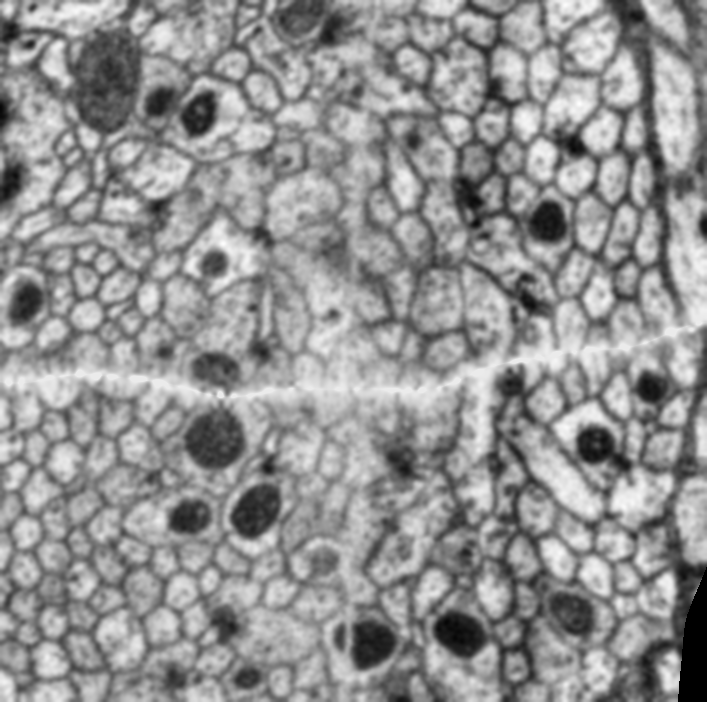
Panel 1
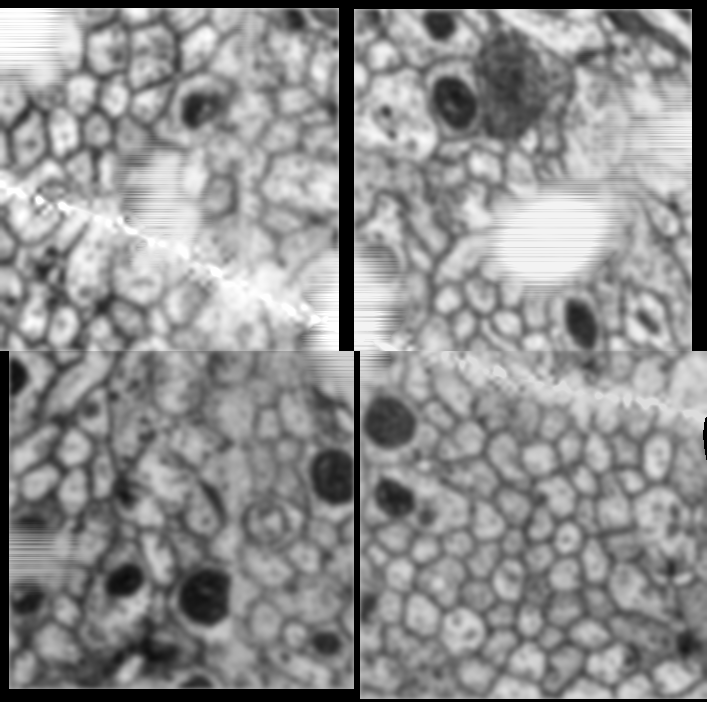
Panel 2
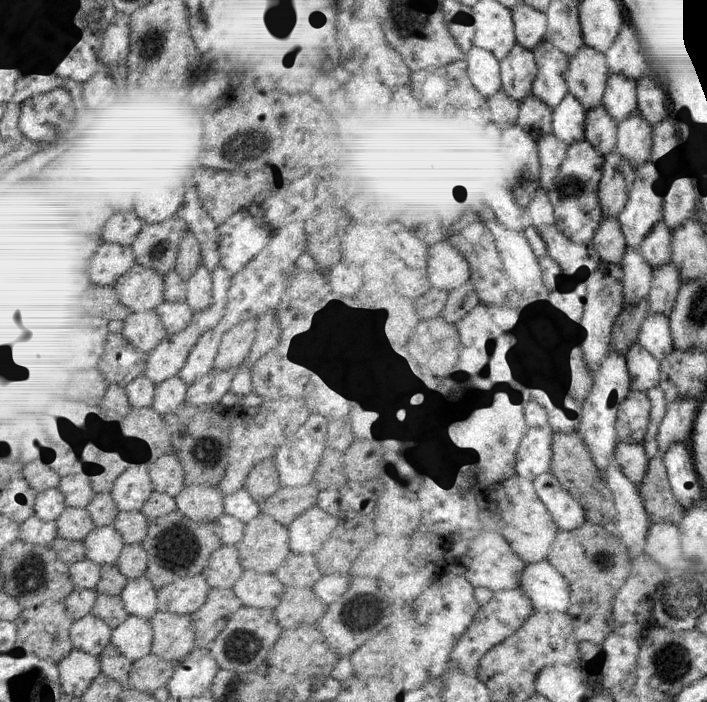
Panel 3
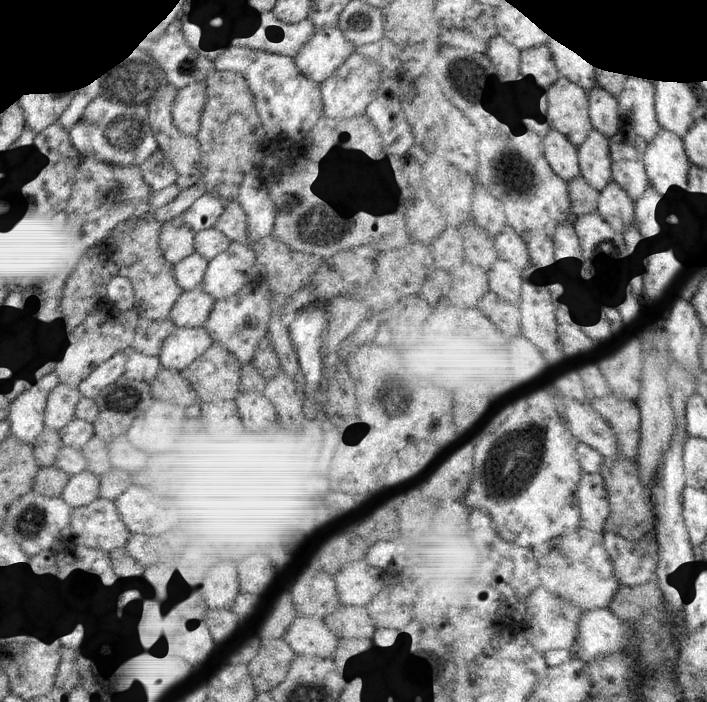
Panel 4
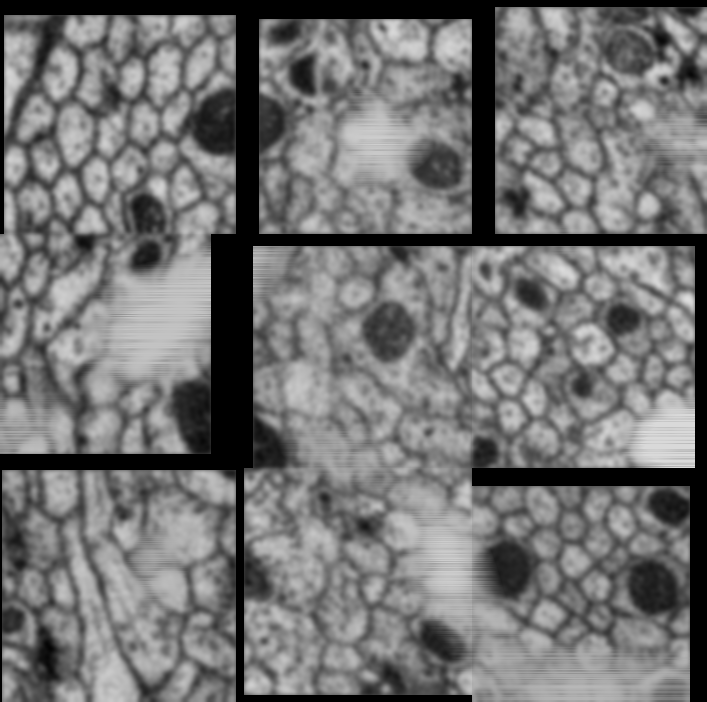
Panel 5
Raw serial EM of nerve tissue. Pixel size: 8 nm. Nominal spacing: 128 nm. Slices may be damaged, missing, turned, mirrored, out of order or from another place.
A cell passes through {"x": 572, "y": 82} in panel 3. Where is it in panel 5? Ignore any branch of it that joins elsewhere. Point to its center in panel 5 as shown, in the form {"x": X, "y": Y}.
{"x": 70, "y": 132}

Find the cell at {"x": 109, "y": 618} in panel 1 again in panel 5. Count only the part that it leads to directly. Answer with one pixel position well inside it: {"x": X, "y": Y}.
{"x": 546, "y": 615}

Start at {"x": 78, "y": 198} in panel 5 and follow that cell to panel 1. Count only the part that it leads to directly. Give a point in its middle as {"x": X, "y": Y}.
{"x": 580, "y": 171}

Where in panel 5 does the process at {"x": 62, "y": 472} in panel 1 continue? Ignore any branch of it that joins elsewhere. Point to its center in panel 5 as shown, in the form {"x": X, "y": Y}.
{"x": 611, "y": 434}

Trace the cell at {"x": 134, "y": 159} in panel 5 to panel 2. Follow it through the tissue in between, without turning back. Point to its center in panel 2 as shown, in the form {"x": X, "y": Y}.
{"x": 94, "y": 127}

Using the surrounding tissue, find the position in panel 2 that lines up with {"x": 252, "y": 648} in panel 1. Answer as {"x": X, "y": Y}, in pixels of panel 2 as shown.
{"x": 326, "y": 616}

